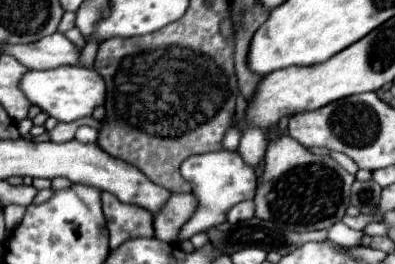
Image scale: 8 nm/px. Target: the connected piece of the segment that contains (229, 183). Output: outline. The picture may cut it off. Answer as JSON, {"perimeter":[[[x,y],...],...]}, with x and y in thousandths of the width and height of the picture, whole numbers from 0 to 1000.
{"perimeter":[[[557,568],[557,576],[522,576],[522,583],[481,591],[456,629],[456,652],[486,697],[486,727],[501,750],[501,795],[471,841],[471,856],[456,871],[451,909],[476,909],[501,879],[527,871],[532,856],[572,841],[572,803],[592,773],[603,773],[613,758],[628,758],[628,750],[643,750],[643,720],[648,720],[643,636],[628,629],[603,576]]]}

